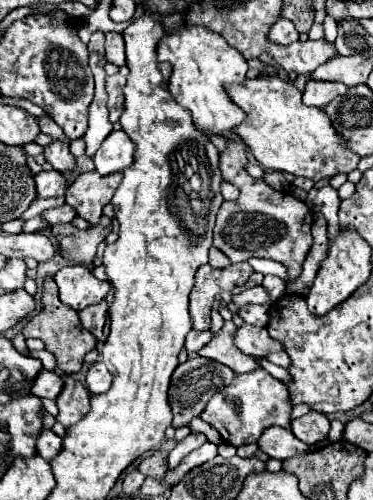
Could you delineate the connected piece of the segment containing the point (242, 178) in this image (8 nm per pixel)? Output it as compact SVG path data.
M228 138L228 146L220 154L220 170L222 178L240 190L240 202L226 200L220 206L214 226L214 246L222 250L230 262L244 262L252 256L280 262L288 268L286 284L290 284L300 276L302 262L312 246L310 208L286 192L272 190L262 178L250 178L244 170L246 162L246 146L234 138Z

